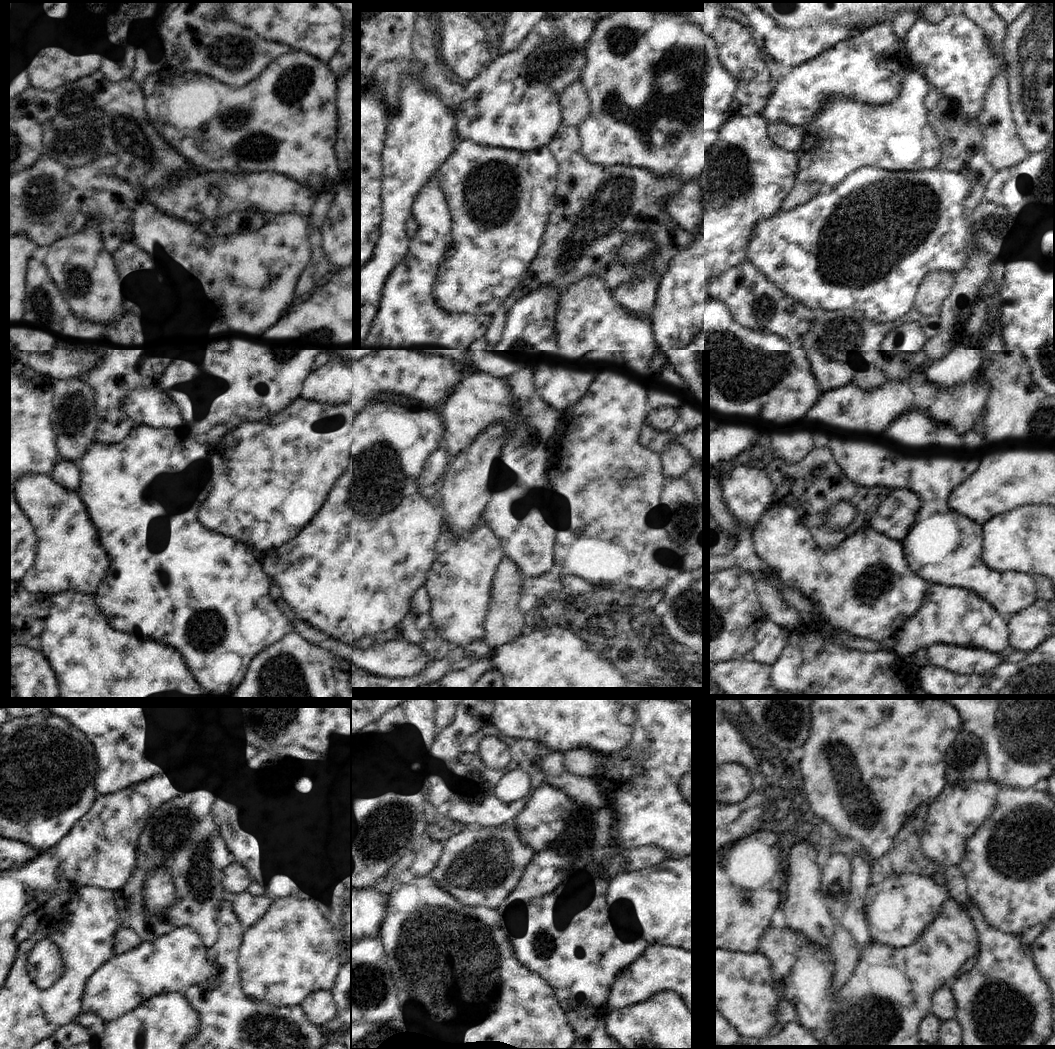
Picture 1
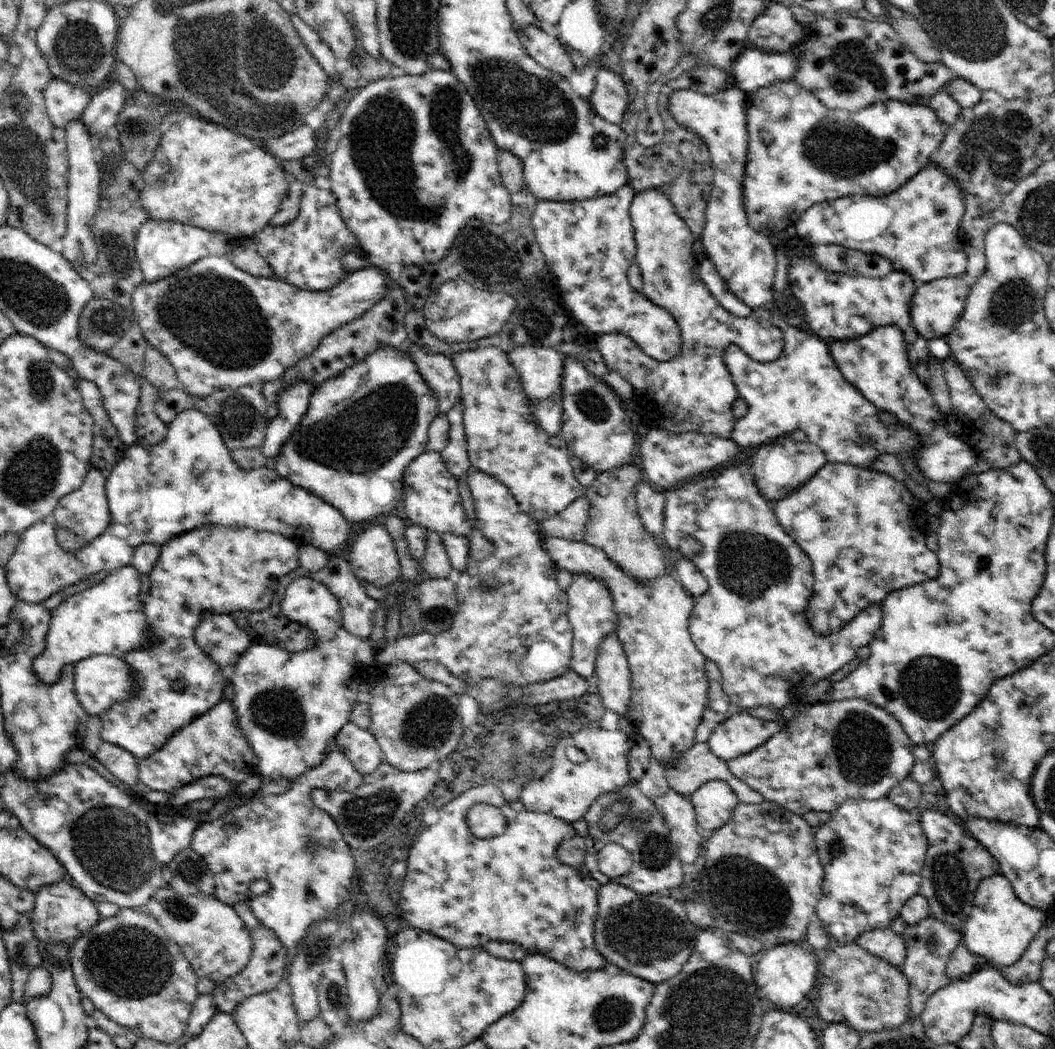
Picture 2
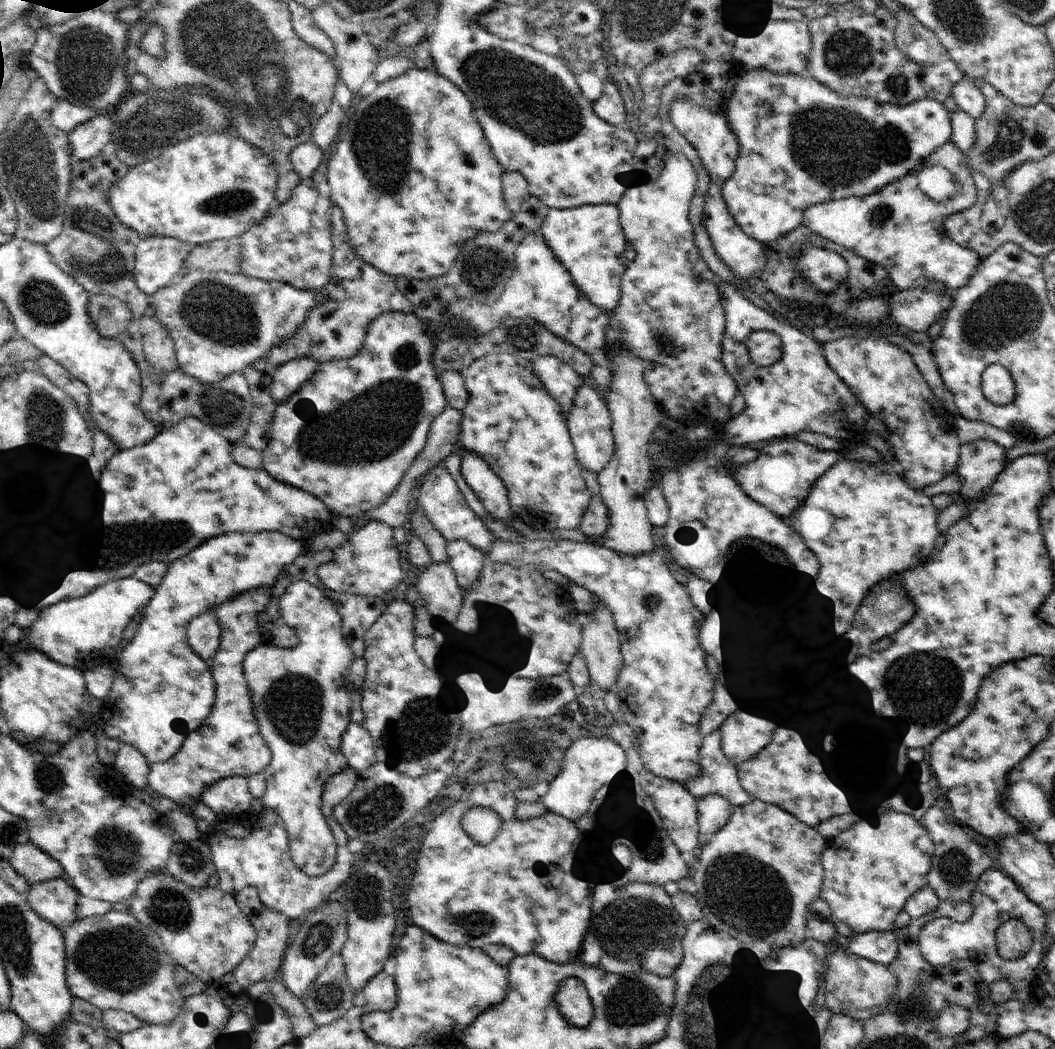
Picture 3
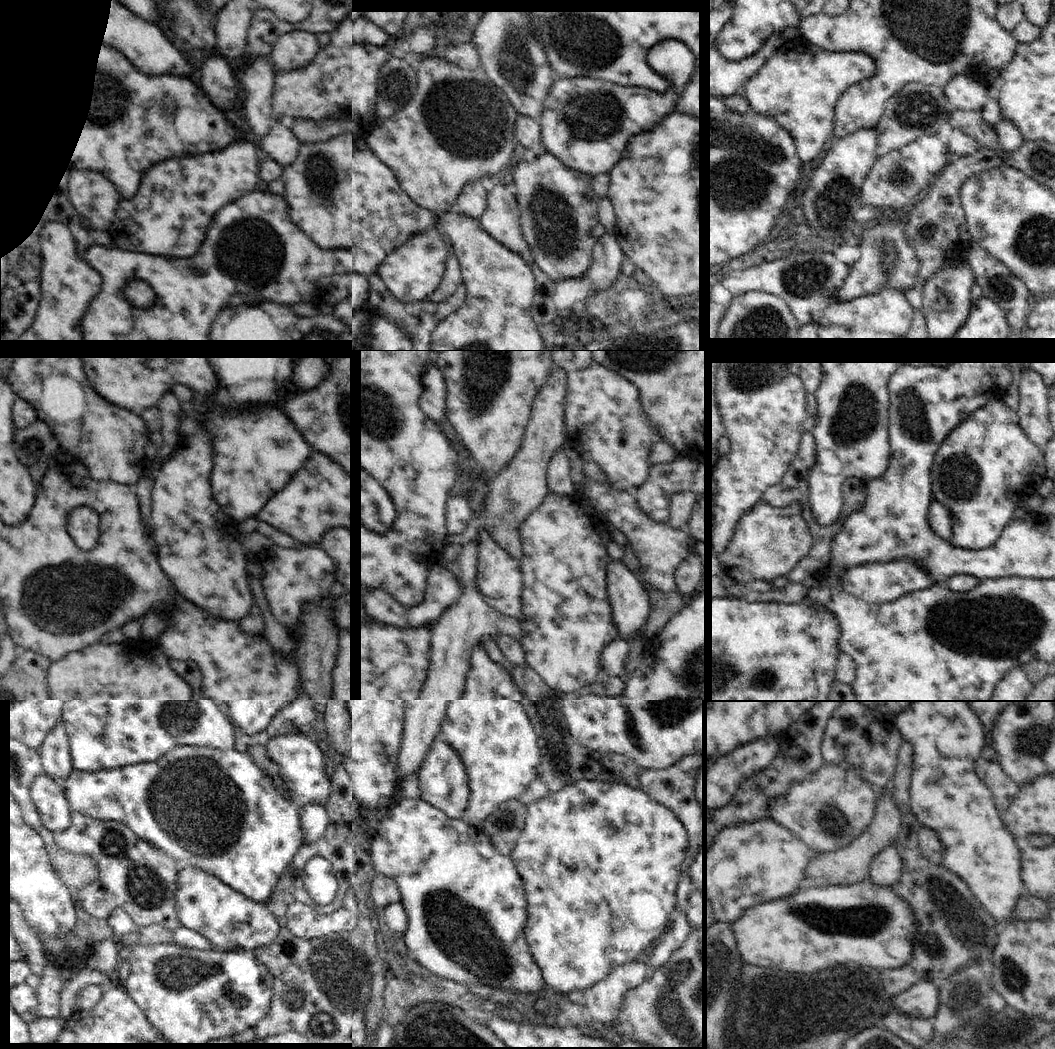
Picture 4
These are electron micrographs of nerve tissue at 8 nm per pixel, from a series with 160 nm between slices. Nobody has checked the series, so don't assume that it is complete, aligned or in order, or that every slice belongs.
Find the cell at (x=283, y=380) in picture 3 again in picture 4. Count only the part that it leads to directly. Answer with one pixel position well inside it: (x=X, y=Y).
(x=719, y=782)

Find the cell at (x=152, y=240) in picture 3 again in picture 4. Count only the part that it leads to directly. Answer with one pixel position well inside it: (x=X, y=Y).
(x=884, y=869)

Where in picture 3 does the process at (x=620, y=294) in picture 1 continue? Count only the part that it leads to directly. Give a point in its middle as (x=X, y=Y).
(x=512, y=421)

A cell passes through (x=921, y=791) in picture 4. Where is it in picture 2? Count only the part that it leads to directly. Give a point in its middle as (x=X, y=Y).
(x=43, y=295)

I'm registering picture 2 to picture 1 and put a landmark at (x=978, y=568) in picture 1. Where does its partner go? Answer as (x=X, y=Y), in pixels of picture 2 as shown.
(x=155, y=705)

